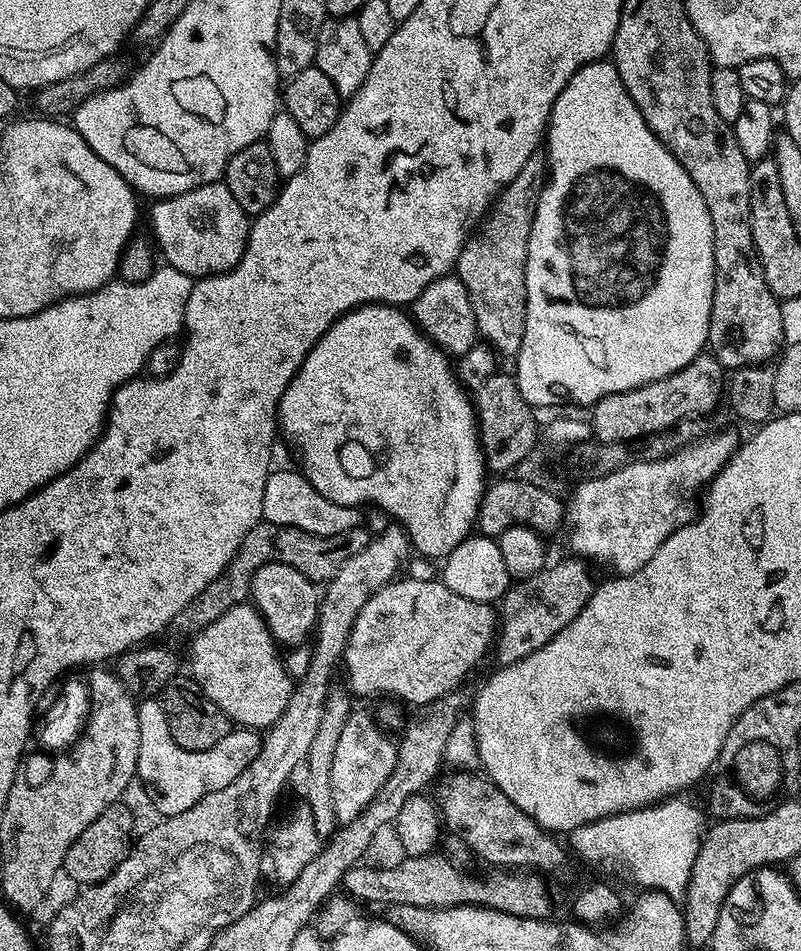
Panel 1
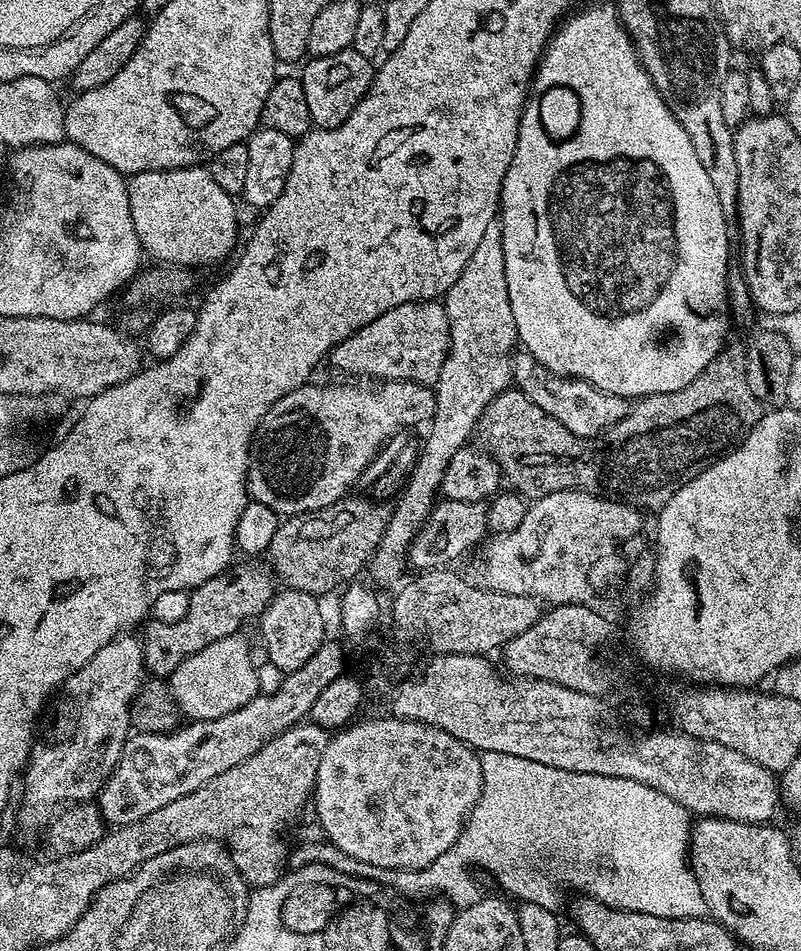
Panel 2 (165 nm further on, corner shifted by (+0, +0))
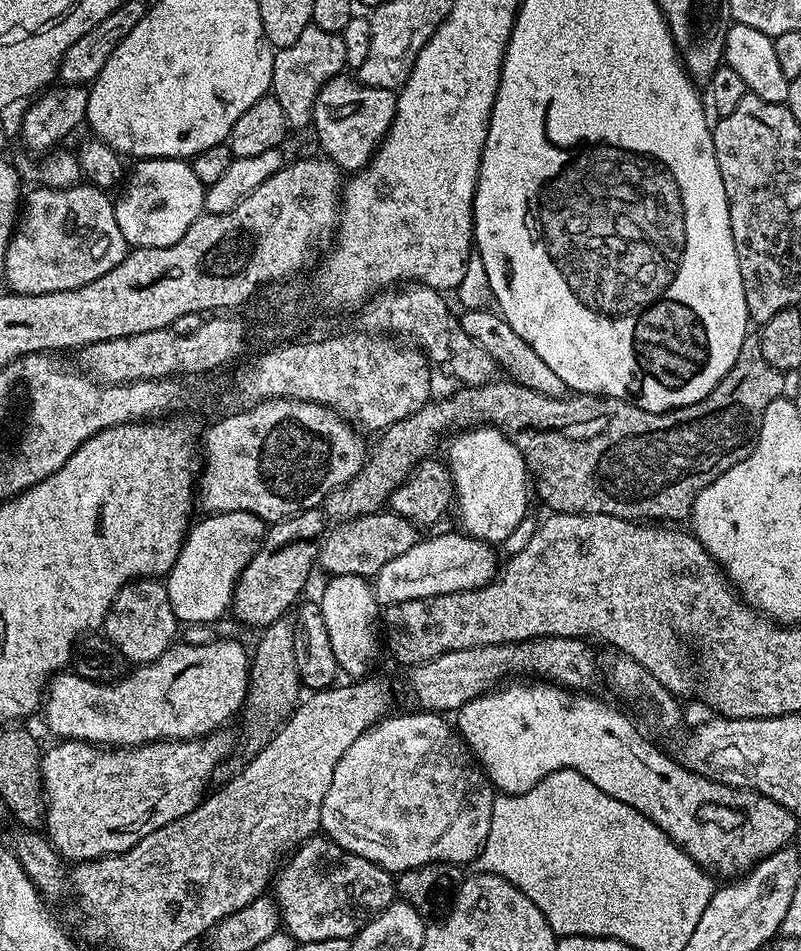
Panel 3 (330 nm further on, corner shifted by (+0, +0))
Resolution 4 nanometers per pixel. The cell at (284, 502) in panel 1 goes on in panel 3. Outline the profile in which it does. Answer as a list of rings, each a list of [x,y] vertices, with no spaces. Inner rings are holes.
[[[249,511],[219,512],[203,518],[204,520],[200,522],[198,520],[189,529],[183,548],[164,582],[170,597],[171,609],[174,610],[177,621],[182,624],[184,622],[204,624],[214,621],[217,623],[225,617],[225,614],[231,609],[237,578],[259,550],[268,529],[264,520],[258,518],[257,515],[250,514]]]

